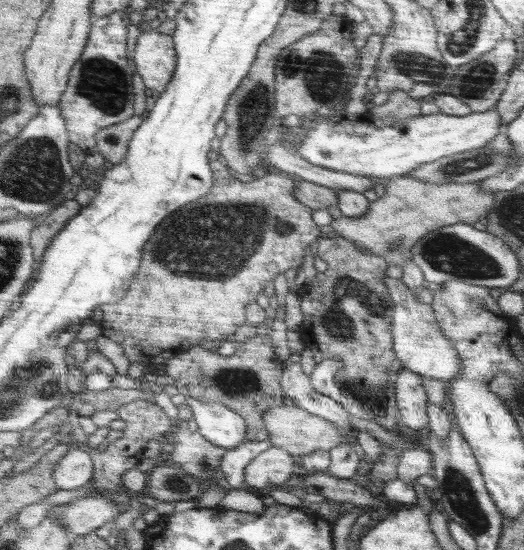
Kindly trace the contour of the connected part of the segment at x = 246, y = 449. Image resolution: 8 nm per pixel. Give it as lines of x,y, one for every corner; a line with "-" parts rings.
244,440
236,447
226,450
226,453
220,460
220,471
222,471
224,479
228,481
230,490
246,490
247,485
244,483
245,467
257,455
266,451
271,446
270,440

